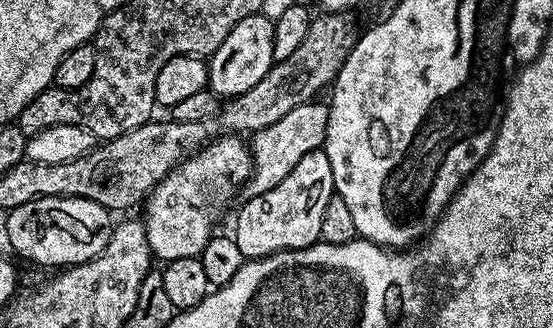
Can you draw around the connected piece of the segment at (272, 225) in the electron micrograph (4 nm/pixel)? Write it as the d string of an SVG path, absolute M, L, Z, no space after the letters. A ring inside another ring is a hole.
M323 149L306 153L279 185L247 200L236 215L234 238L245 260L261 259L279 251L297 251L321 242L322 213L334 194L330 161Z

